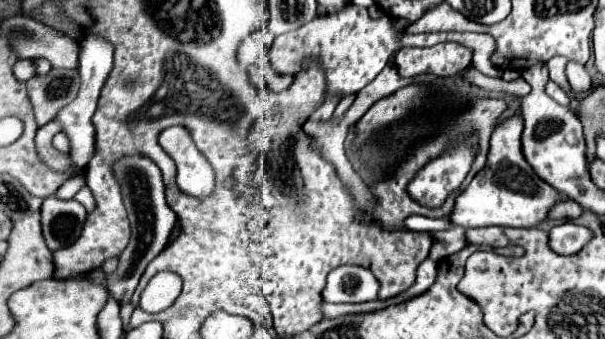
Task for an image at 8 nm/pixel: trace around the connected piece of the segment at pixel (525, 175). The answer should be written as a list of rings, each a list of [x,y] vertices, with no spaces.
[[[513,117],[497,125],[497,129],[491,135],[491,149],[487,155],[485,169],[481,169],[469,183],[469,187],[457,197],[455,211],[449,215],[449,219],[455,225],[461,225],[465,229],[491,225],[539,227],[543,221],[547,221],[549,211],[557,203],[567,199],[549,183],[545,183],[539,175],[535,175],[531,165],[525,161],[521,153],[521,133],[523,133],[521,117]]]

